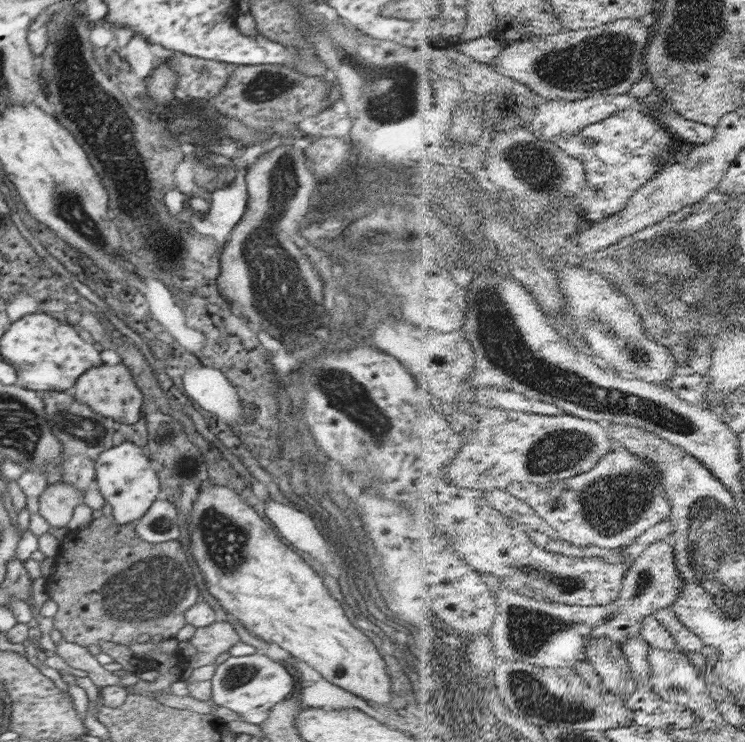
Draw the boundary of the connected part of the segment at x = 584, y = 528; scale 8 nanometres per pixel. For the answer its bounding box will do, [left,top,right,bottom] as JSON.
[505,448,673,549]

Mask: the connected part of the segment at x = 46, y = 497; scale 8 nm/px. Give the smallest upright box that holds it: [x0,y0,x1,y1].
[39,483,84,527]

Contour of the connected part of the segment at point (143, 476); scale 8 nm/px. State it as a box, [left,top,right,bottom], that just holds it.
[95,442,161,525]

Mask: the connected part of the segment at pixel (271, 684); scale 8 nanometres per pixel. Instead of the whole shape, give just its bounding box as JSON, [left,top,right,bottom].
[210,652,294,725]

